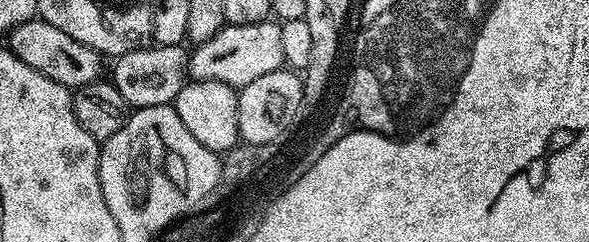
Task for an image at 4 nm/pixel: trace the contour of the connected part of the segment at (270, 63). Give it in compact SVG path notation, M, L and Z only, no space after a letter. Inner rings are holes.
M271 18L256 24L227 24L220 32L213 34L213 38L194 45L187 57L187 75L190 79L225 82L236 90L283 67L281 30L279 24Z

